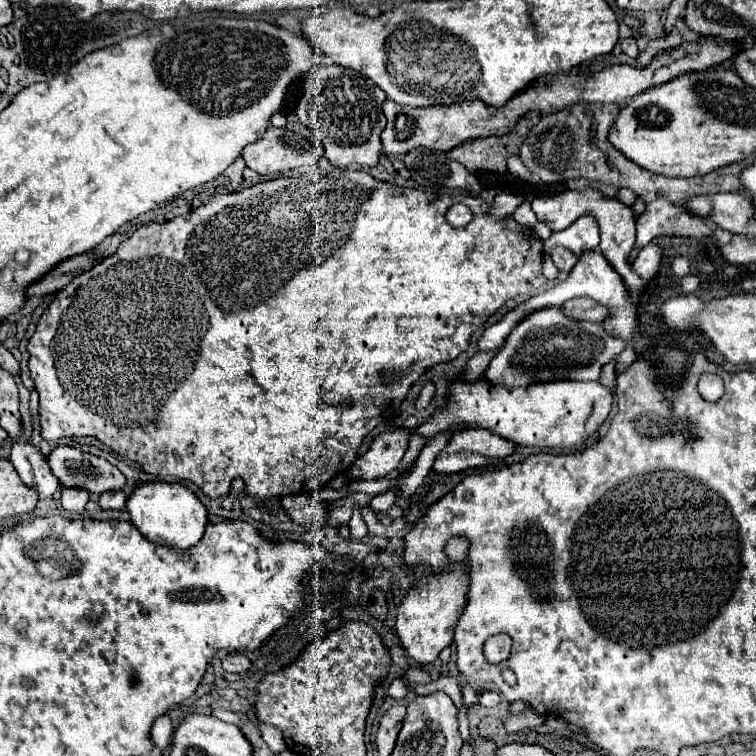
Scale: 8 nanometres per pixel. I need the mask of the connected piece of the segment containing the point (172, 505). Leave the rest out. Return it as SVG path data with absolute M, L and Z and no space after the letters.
M144 483L128 497L126 509L132 517L132 523L148 541L170 549L194 547L204 537L208 525L206 507L180 483Z

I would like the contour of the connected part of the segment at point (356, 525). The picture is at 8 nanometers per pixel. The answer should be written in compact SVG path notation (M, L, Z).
M358 507L354 509L354 515L352 515L348 527L350 527L350 535L352 535L352 539L364 539L364 537L368 535L366 523L362 521L362 517L360 517L360 509L358 509Z

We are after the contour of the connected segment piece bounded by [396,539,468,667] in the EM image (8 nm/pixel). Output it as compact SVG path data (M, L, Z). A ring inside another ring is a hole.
M450 539L450 543L446 545L446 553L454 563L448 569L444 569L440 577L428 575L426 579L422 579L414 587L414 591L410 591L404 597L402 607L398 609L396 633L400 637L402 647L406 649L408 657L414 659L420 667L434 663L438 659L440 651L444 647L448 647L452 637L454 637L454 633L452 633L454 621L462 613L462 607L464 607L464 601L466 601L466 589L468 589L466 573L462 569L462 565L466 561L466 549L468 549L466 541Z

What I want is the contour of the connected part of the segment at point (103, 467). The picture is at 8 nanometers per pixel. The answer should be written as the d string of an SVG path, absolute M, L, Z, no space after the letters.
M76 447L52 449L46 455L46 463L62 487L76 487L92 495L102 495L108 491L120 491L126 485L126 477L116 465Z

